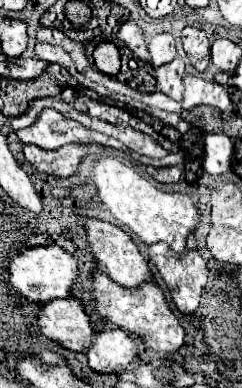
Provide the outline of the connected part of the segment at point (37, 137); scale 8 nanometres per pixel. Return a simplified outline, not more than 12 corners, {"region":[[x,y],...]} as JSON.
{"region":[[56,110],[18,130],[24,144],[56,150],[102,144],[126,150],[114,138],[88,130]]}

